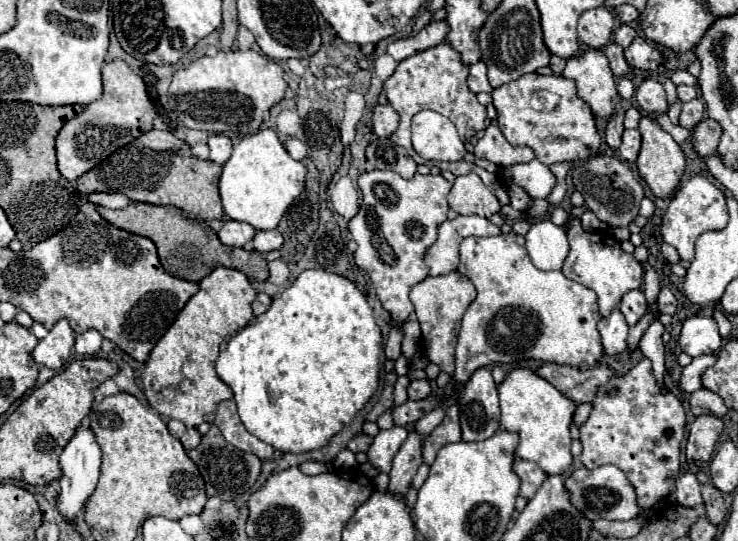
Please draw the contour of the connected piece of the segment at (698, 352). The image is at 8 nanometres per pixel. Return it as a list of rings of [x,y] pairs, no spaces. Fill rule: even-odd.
[[[687,318],[681,328],[679,346],[685,354],[697,358],[703,354],[717,354],[721,348],[721,336],[713,318]]]

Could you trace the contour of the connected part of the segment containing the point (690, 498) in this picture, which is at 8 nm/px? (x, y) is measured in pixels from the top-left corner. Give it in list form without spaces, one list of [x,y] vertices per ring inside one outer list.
[[[683,474],[677,480],[677,490],[669,496],[669,500],[673,504],[681,504],[681,506],[687,506],[687,508],[695,508],[695,506],[703,504],[701,484],[697,482],[697,478],[693,474]]]

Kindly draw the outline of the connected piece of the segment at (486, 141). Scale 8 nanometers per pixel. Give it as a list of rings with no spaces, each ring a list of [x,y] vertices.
[[[491,124],[483,138],[479,138],[479,142],[473,148],[473,154],[477,158],[487,158],[489,162],[497,164],[497,166],[513,166],[519,162],[531,162],[535,158],[535,154],[531,152],[531,148],[527,146],[511,146],[507,142],[507,138],[501,134],[497,124]]]

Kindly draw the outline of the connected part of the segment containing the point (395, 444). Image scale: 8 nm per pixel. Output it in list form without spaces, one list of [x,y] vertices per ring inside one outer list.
[[[393,426],[389,430],[381,430],[375,438],[373,438],[373,444],[367,452],[369,456],[369,462],[379,470],[379,472],[389,472],[391,470],[391,462],[393,462],[393,456],[397,454],[397,450],[401,448],[401,444],[405,442],[407,438],[407,428],[401,428],[401,426]]]

